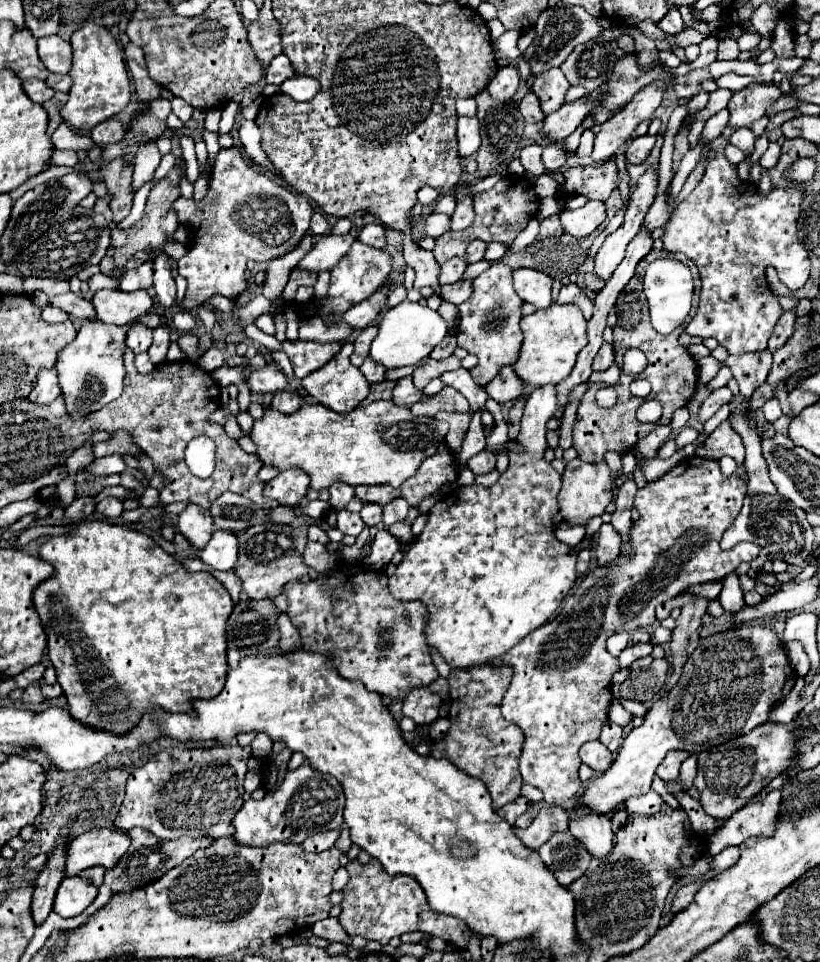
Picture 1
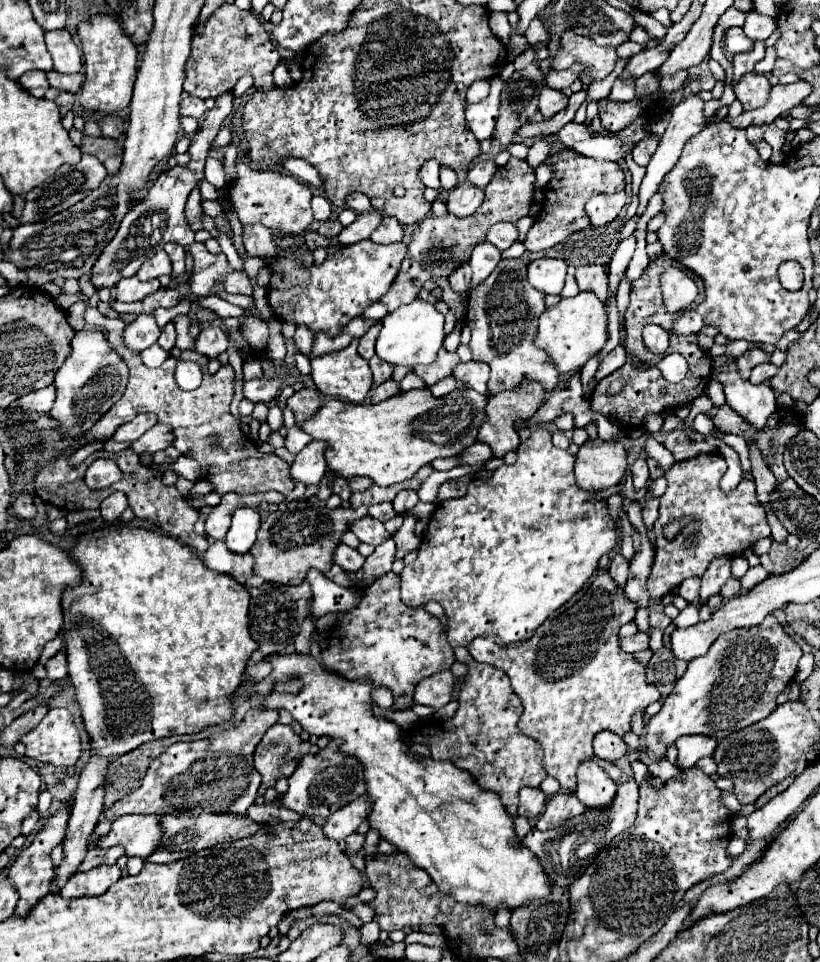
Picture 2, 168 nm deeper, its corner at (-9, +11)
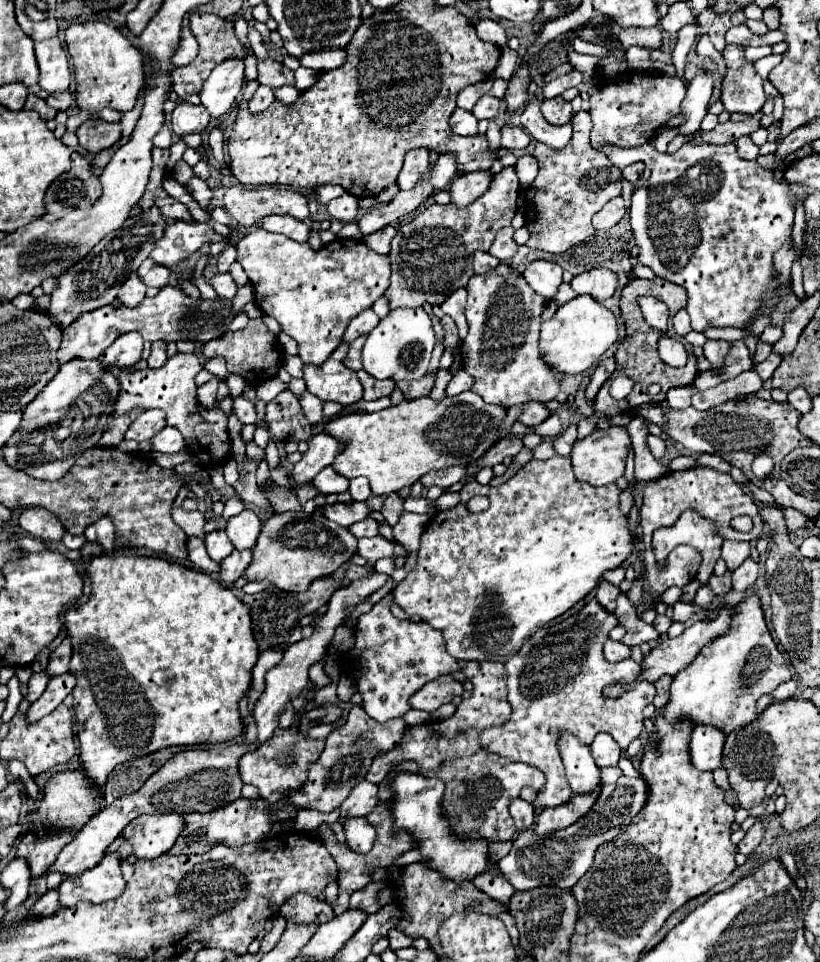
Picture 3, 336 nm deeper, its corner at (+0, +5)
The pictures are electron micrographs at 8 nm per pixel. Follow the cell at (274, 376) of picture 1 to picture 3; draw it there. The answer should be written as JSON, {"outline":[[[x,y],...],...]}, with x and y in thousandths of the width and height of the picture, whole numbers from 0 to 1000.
{"outline":[[[289,412],[284,416],[284,426],[287,426],[294,441],[311,441],[311,437],[313,437],[311,420],[306,416],[301,416],[299,412]]]}

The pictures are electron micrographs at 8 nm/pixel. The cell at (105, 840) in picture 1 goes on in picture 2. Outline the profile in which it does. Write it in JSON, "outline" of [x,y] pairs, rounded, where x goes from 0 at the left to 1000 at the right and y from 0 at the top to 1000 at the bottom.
{"outline":[[[180,846],[180,848],[149,848],[137,857],[137,863],[132,869],[122,871],[122,881],[137,881],[141,877],[149,877],[154,881],[156,890],[171,890],[180,892],[188,881],[193,881],[198,873],[198,859],[193,857],[195,848]]]}

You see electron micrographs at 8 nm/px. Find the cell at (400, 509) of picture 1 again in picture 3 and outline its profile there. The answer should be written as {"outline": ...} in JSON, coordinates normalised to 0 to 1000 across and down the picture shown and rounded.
{"outline":[[[479,511],[470,518],[467,528],[465,528],[465,536],[470,538],[470,543],[474,547],[482,547],[484,541],[489,538],[489,534],[491,534],[491,518],[487,511]]]}

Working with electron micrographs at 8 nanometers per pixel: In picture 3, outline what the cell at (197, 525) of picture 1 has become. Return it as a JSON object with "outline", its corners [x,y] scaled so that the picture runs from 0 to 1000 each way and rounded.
{"outline":[[[260,551],[260,553],[252,553],[250,557],[250,568],[252,568],[252,574],[255,578],[262,582],[262,584],[270,584],[270,580],[279,578],[284,574],[284,565],[279,563],[277,555],[272,551]]]}

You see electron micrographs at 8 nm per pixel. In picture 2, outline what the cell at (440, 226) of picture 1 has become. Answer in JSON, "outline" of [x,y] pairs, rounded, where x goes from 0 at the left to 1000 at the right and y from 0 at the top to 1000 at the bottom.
{"outline":[[[563,189],[546,202],[546,220],[556,225],[573,225],[590,208],[590,198],[578,193],[576,189]]]}

